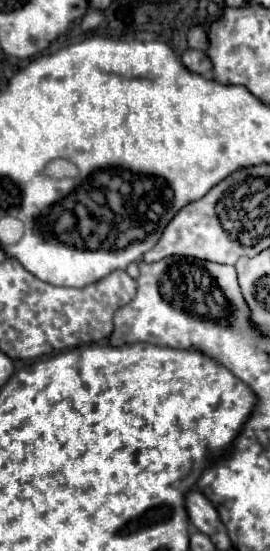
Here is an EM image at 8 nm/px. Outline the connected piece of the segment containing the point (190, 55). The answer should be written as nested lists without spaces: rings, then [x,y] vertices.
[[[185,50],[185,54],[181,56],[181,62],[187,70],[197,72],[201,76],[209,76],[211,72],[211,62],[203,50]]]

